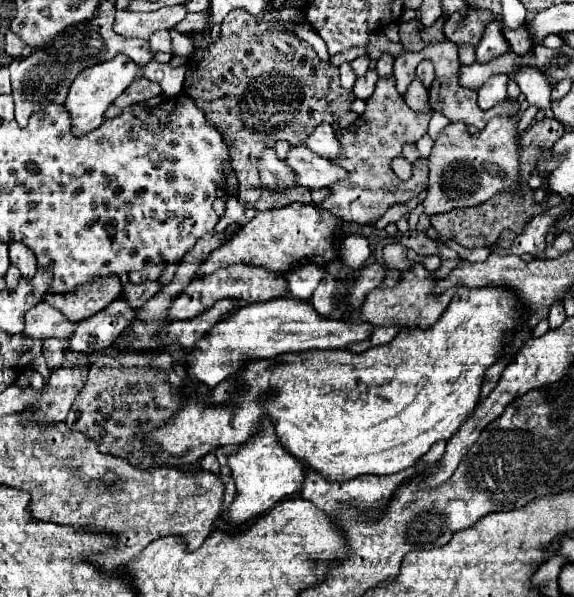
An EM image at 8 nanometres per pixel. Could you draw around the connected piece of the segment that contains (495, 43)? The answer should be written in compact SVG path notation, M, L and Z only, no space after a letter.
M497 20L485 28L485 34L483 34L479 46L475 48L475 58L479 64L485 64L485 62L491 62L491 60L507 54L507 50L509 50L509 44L503 38L501 22Z

